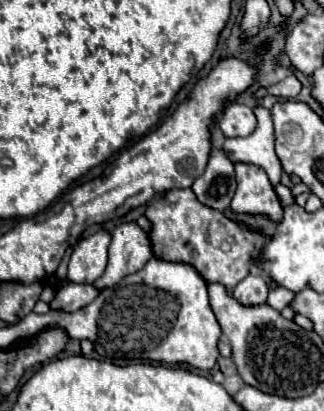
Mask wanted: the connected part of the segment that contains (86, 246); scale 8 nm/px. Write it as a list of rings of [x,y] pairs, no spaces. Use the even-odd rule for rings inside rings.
[[[96,231],[84,237],[72,251],[66,279],[70,283],[94,283],[106,269],[106,249],[110,233]]]

